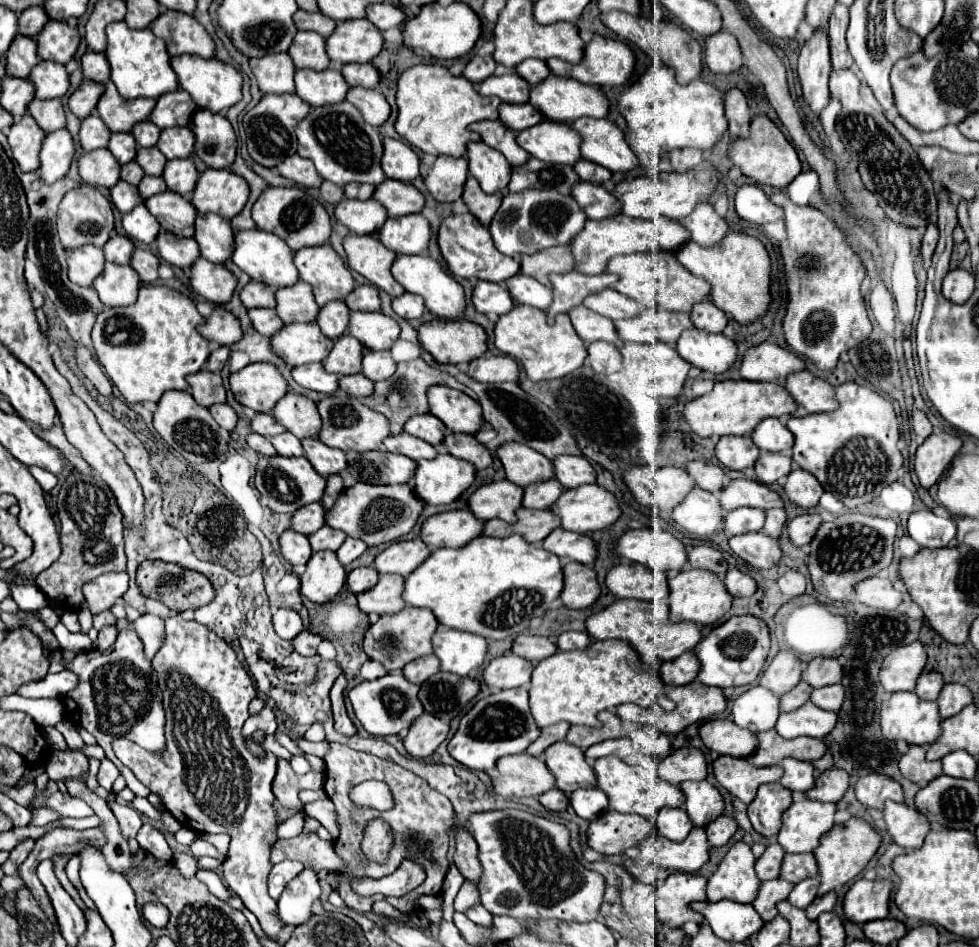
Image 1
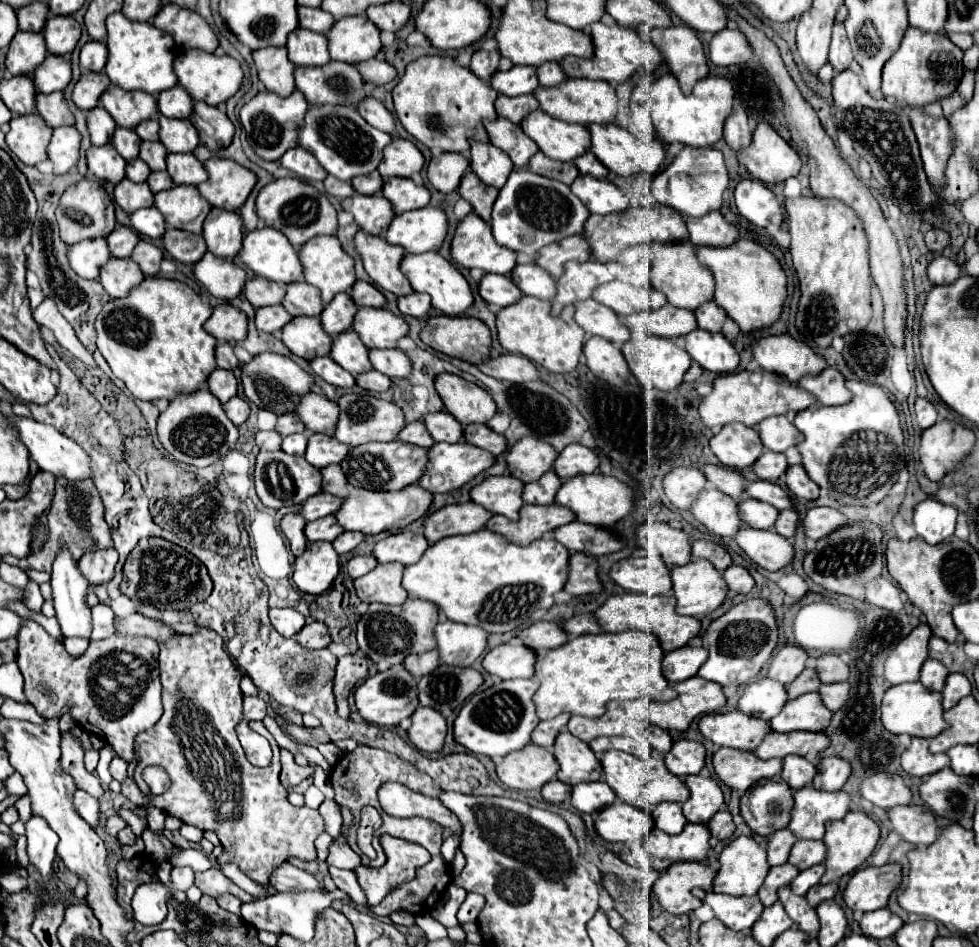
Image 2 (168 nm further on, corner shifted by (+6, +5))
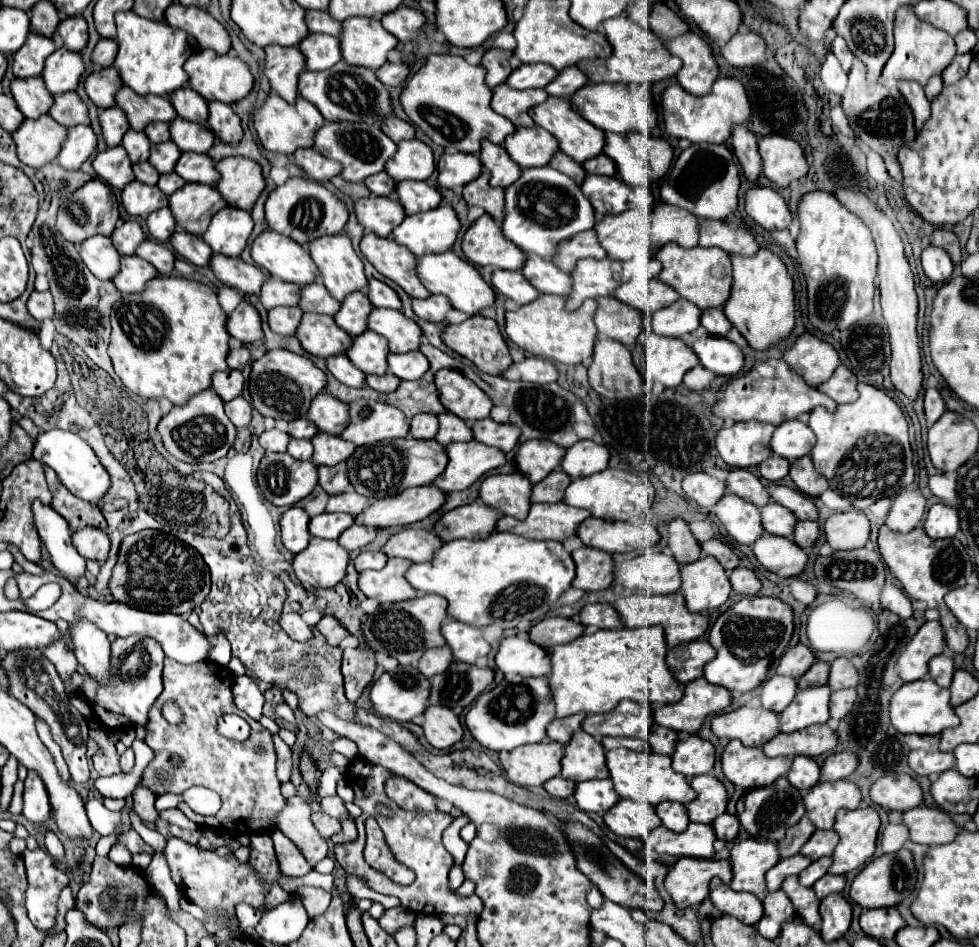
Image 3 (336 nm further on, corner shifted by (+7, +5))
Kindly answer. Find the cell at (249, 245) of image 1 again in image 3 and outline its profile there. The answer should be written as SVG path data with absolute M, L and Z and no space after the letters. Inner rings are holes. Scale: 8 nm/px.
M264 230L252 242L250 254L256 266L284 282L306 286L318 280L318 270L314 270L310 254L300 244L274 230Z

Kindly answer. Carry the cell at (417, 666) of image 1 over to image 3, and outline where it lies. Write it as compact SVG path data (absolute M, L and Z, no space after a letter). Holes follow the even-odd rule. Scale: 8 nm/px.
M442 646L442 648L434 648L434 650L426 650L418 662L418 670L430 678L436 676L438 672L446 670L448 664L452 662L452 652L450 646Z

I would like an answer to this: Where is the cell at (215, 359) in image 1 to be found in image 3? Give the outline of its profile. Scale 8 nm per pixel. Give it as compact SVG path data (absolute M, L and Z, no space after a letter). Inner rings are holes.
M246 346L228 352L228 366L234 370L242 370L248 364L248 360L250 360L250 354L248 354Z

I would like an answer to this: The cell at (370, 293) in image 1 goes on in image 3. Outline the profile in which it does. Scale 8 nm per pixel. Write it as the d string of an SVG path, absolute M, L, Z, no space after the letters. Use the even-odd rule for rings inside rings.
M374 278L368 282L368 300L374 308L396 308L396 310L402 308L398 294L388 284Z

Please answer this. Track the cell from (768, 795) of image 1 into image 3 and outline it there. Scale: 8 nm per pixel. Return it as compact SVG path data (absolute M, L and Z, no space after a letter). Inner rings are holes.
M778 778L774 784L770 786L762 786L762 788L754 788L750 792L746 792L738 804L738 820L742 824L742 828L758 838L758 836L764 836L764 838L770 838L774 842L778 842L786 828L794 826L802 816L804 816L804 808L802 808L802 796L800 796L800 790L796 790L794 786L788 784L786 778Z

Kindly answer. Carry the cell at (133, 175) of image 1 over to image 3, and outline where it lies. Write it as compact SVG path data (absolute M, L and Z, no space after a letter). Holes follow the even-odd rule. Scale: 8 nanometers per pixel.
M136 162L132 166L134 170L134 176L138 182L144 182L144 184L156 184L158 182L158 170L154 166L150 166L150 162Z

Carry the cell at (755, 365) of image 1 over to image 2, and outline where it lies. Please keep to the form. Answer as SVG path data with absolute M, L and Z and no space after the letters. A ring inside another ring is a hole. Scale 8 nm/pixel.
M781 334L781 336L765 336L761 338L761 342L755 346L753 350L753 360L763 368L769 370L773 374L785 376L791 382L799 382L803 376L813 376L823 372L823 368L827 368L825 358L821 358L819 354L815 354L805 342L795 340L791 334Z

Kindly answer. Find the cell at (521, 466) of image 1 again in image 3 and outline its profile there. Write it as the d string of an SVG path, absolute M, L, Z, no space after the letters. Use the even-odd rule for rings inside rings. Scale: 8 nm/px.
M526 440L518 446L516 466L532 484L536 484L560 464L564 452L564 448L558 448L548 440Z

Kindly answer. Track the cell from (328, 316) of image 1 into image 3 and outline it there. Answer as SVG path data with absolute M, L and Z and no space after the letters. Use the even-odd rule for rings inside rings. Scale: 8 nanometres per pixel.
M354 292L342 300L340 310L334 314L334 322L338 328L346 330L350 336L358 336L366 330L366 316L372 306L364 292Z

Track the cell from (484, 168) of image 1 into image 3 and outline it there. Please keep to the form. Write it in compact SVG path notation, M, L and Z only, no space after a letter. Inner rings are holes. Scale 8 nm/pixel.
M482 140L482 150L480 150L480 162L484 168L490 172L490 184L492 186L510 186L514 180L518 180L520 166L506 154L502 146L492 144L490 140Z

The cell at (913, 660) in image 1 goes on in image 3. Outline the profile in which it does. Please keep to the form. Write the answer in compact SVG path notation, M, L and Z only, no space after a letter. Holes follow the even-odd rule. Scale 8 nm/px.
M926 622L908 642L898 658L898 676L904 682L916 682L928 674L928 660L942 652L944 636L940 622Z

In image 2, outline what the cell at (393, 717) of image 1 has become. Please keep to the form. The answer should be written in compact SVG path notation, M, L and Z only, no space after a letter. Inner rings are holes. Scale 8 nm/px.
M403 664L393 666L385 672L377 672L375 676L367 678L357 690L355 690L355 704L363 720L377 724L377 726L397 726L403 718L409 718L419 700L417 700L417 680L405 670Z

